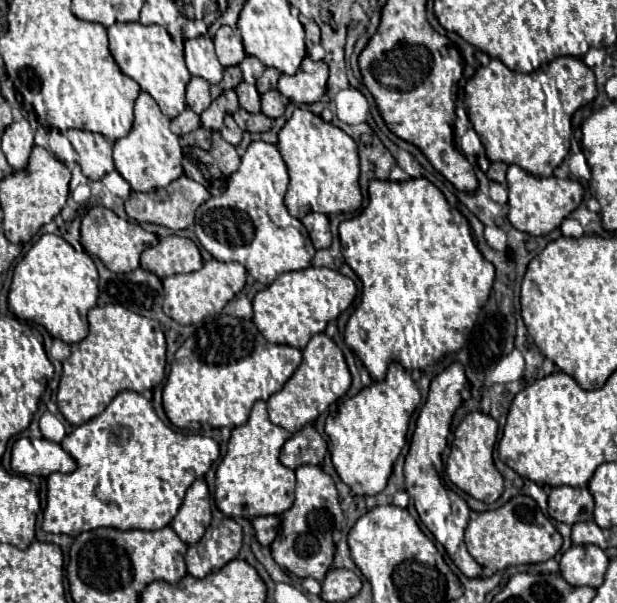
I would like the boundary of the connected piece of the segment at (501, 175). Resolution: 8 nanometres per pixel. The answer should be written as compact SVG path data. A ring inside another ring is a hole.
M494 161L494 163L490 163L490 169L488 169L488 177L490 177L492 181L498 181L498 183L506 185L507 169L508 165L506 165L506 163L502 163L502 161Z

